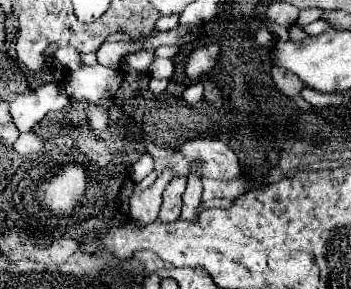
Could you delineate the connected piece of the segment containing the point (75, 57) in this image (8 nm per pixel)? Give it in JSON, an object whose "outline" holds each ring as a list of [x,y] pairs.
{"outline":[[[60,47],[58,51],[56,51],[56,59],[62,63],[62,65],[66,65],[70,71],[76,71],[82,63],[80,63],[80,53],[76,51],[76,49],[72,49],[72,47]]]}

